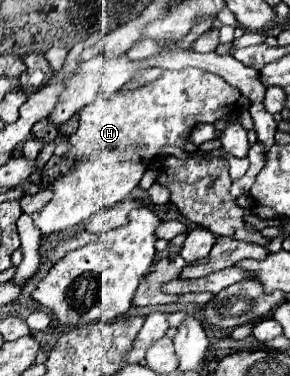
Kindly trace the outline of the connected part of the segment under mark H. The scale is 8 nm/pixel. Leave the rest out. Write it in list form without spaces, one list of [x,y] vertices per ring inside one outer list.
[[[184,68],[178,72],[162,72],[158,80],[142,88],[118,90],[110,98],[96,98],[92,104],[80,108],[80,112],[76,112],[78,128],[68,138],[70,150],[66,154],[66,158],[74,160],[74,168],[54,182],[50,202],[44,206],[44,210],[32,214],[34,226],[40,228],[42,234],[60,232],[78,226],[102,208],[110,208],[126,200],[146,172],[142,168],[152,162],[164,146],[180,148],[180,138],[188,138],[196,124],[214,124],[216,120],[232,116],[238,112],[238,98],[240,90],[232,88],[220,76],[200,68]]]

